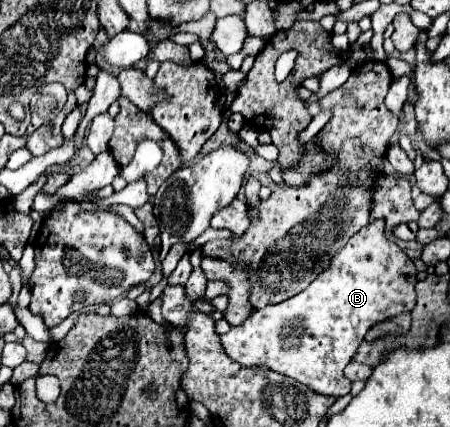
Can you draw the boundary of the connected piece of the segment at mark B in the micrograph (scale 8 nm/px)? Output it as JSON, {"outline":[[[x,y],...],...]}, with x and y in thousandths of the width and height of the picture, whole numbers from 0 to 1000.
{"outline":[[[851,518],[811,527],[771,564],[771,574],[736,607],[731,625],[678,681],[629,710],[562,728],[540,761],[513,766],[500,785],[491,785],[491,808],[513,845],[540,859],[593,859],[682,902],[682,911],[713,925],[771,925],[780,892],[767,888],[762,864],[784,841],[784,827],[802,808],[816,775],[838,756],[873,747],[891,733],[913,733],[922,719],[922,621],[882,569],[856,560],[851,532]]]}

